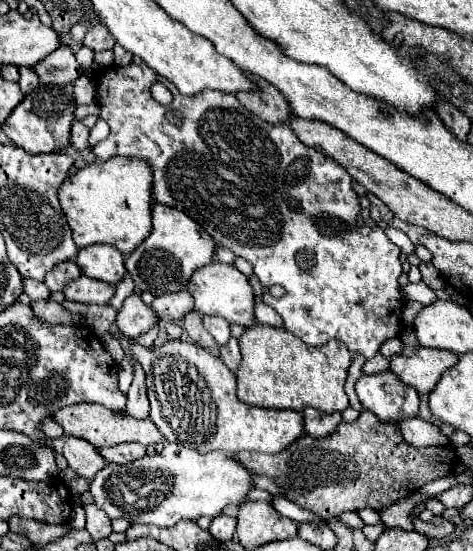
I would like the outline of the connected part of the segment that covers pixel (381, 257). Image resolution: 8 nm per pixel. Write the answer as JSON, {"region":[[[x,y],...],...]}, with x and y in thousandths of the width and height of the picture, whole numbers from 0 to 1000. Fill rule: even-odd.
{"region":[[[307,113],[239,118],[209,134],[205,145],[209,211],[235,229],[235,243],[197,265],[201,283],[209,290],[230,290],[239,283],[311,290],[328,323],[323,363],[395,385],[459,443],[531,475],[560,523],[556,548],[590,566],[607,603],[653,628],[691,624],[700,613],[712,613],[729,621],[742,639],[772,650],[789,650],[814,617],[848,603],[852,548],[839,512],[848,501],[848,454],[822,439],[797,410],[776,428],[759,425],[759,359],[742,341],[742,319],[721,298],[645,265],[607,225],[577,229],[556,221],[548,211],[531,207],[497,171],[438,163],[412,178],[395,178],[370,167],[370,156]],[[323,149],[340,149],[362,163],[366,185],[357,192],[340,192],[323,181],[315,167]],[[581,515],[603,523],[594,541],[577,541],[569,530]]]}

